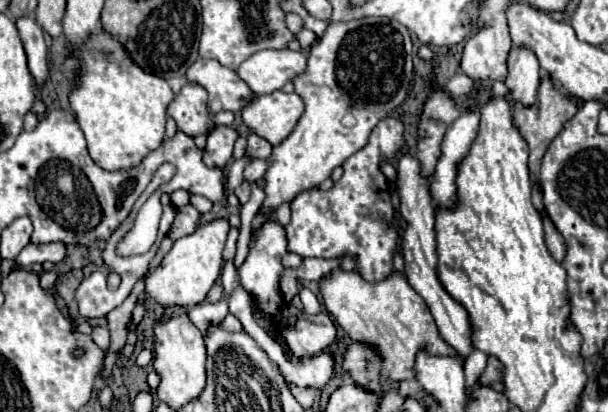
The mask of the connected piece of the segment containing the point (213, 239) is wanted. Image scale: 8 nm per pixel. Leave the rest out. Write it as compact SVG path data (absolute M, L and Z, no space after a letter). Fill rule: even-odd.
M222 218L208 224L200 224L194 234L176 240L172 250L162 258L160 266L146 278L146 286L144 286L146 300L162 308L170 308L170 306L186 308L186 306L200 304L206 298L212 284L220 278L220 270L224 262L222 250L226 244L228 230L230 226Z

